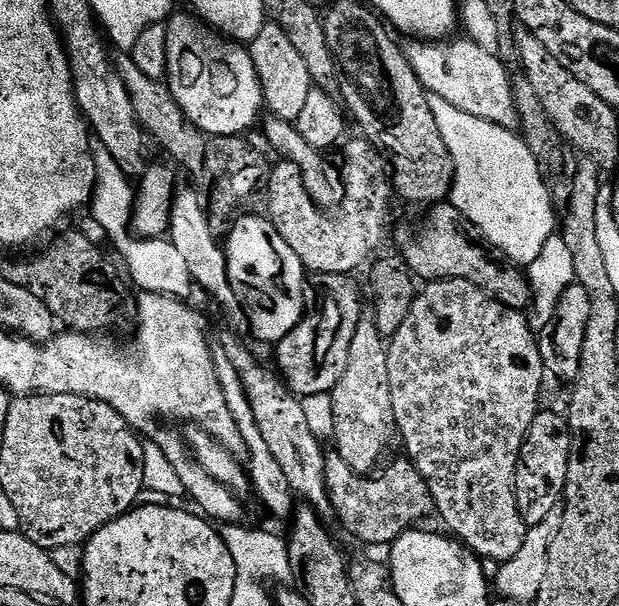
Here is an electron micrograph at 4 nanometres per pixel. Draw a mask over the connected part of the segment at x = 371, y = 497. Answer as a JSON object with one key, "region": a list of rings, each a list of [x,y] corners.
{"region":[[[335,449],[329,450],[325,457],[325,485],[328,486],[329,499],[332,502],[332,507],[336,517],[340,517],[341,521],[344,522],[345,527],[358,539],[361,539],[361,544],[367,545],[369,543],[386,543],[391,545],[396,538],[402,533],[413,530],[417,525],[423,524],[420,523],[424,518],[429,514],[430,516],[434,511],[434,504],[432,502],[432,494],[430,489],[426,485],[426,481],[418,473],[418,469],[412,464],[411,461],[403,461],[404,463],[396,463],[392,467],[392,480],[387,483],[384,479],[374,479],[375,477],[361,477],[359,474],[356,474],[352,471],[350,465],[346,463],[339,455],[338,451]]]}

